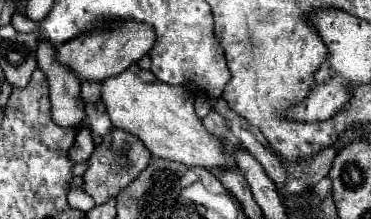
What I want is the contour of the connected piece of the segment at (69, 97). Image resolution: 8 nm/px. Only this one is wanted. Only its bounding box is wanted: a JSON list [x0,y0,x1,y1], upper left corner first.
[36,41,86,129]

